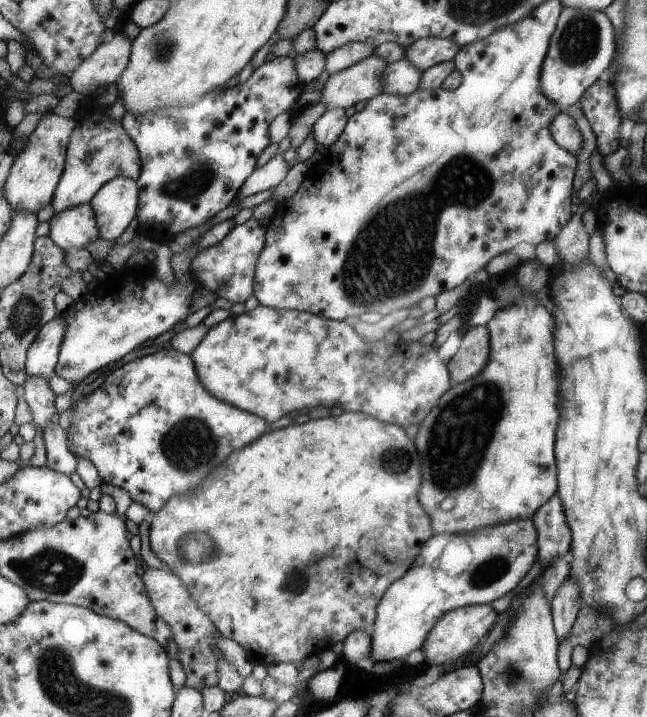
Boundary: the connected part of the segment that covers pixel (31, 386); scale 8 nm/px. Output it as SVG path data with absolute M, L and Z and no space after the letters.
M26 378L22 385L24 388L23 400L29 406L33 422L37 428L43 430L56 414L53 407L55 394L49 388L47 380L43 380L43 378Z

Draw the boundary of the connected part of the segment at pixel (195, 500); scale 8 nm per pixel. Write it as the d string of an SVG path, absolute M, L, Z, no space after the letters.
M345 411L337 418L319 418L307 420L299 426L287 426L263 434L263 438L235 450L227 456L225 474L213 484L201 484L194 490L175 494L157 512L149 517L149 550L155 558L182 579L190 590L191 596L211 617L211 622L219 627L219 634L239 644L245 652L245 658L253 665L271 666L277 663L291 664L298 672L303 670L305 658L317 655L321 650L330 648L335 642L342 641L349 633L363 630L370 633L377 616L378 602L394 580L401 578L417 559L422 546L433 536L430 515L423 512L422 504L417 502L417 490L422 486L421 464L418 447L414 440L407 438L403 427L381 422L361 412Z

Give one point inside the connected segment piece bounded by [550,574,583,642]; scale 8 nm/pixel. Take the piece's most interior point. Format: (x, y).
(565, 604)

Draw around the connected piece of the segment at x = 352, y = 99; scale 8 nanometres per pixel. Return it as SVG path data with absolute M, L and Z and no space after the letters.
M371 54L365 60L335 75L329 75L321 90L320 101L323 108L346 109L381 93L379 78L385 64L381 58Z

